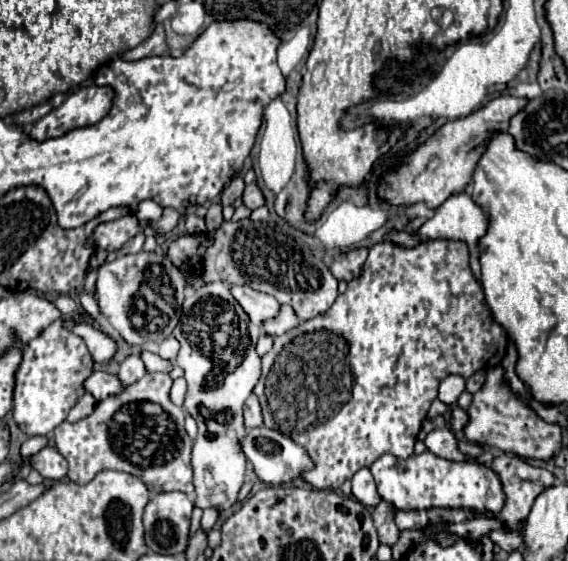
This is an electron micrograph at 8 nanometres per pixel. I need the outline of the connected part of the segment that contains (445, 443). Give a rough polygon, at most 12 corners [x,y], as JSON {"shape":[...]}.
{"shape":[[448,427],[434,429],[424,439],[428,451],[450,461],[472,461],[458,449]]}

